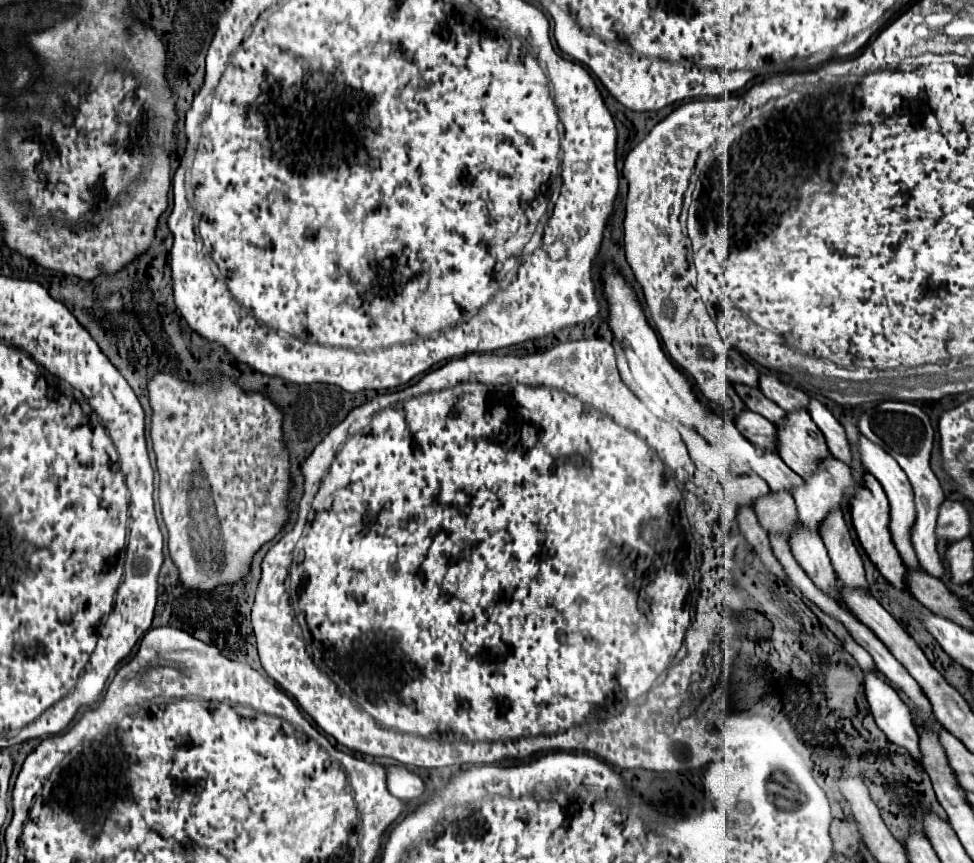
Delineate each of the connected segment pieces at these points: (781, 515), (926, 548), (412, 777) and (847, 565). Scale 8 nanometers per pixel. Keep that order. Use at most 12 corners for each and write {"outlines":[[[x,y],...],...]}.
{"outlines":[[[768,491],[754,511],[766,531],[792,531],[796,503],[788,491]],[[882,401],[858,427],[908,475],[916,521],[910,539],[934,577],[944,567],[934,527],[944,501],[930,469],[928,415],[914,403]],[[388,767],[388,789],[416,801],[424,781],[406,767]],[[842,509],[820,527],[834,571],[850,587],[868,587],[862,557]]]}

